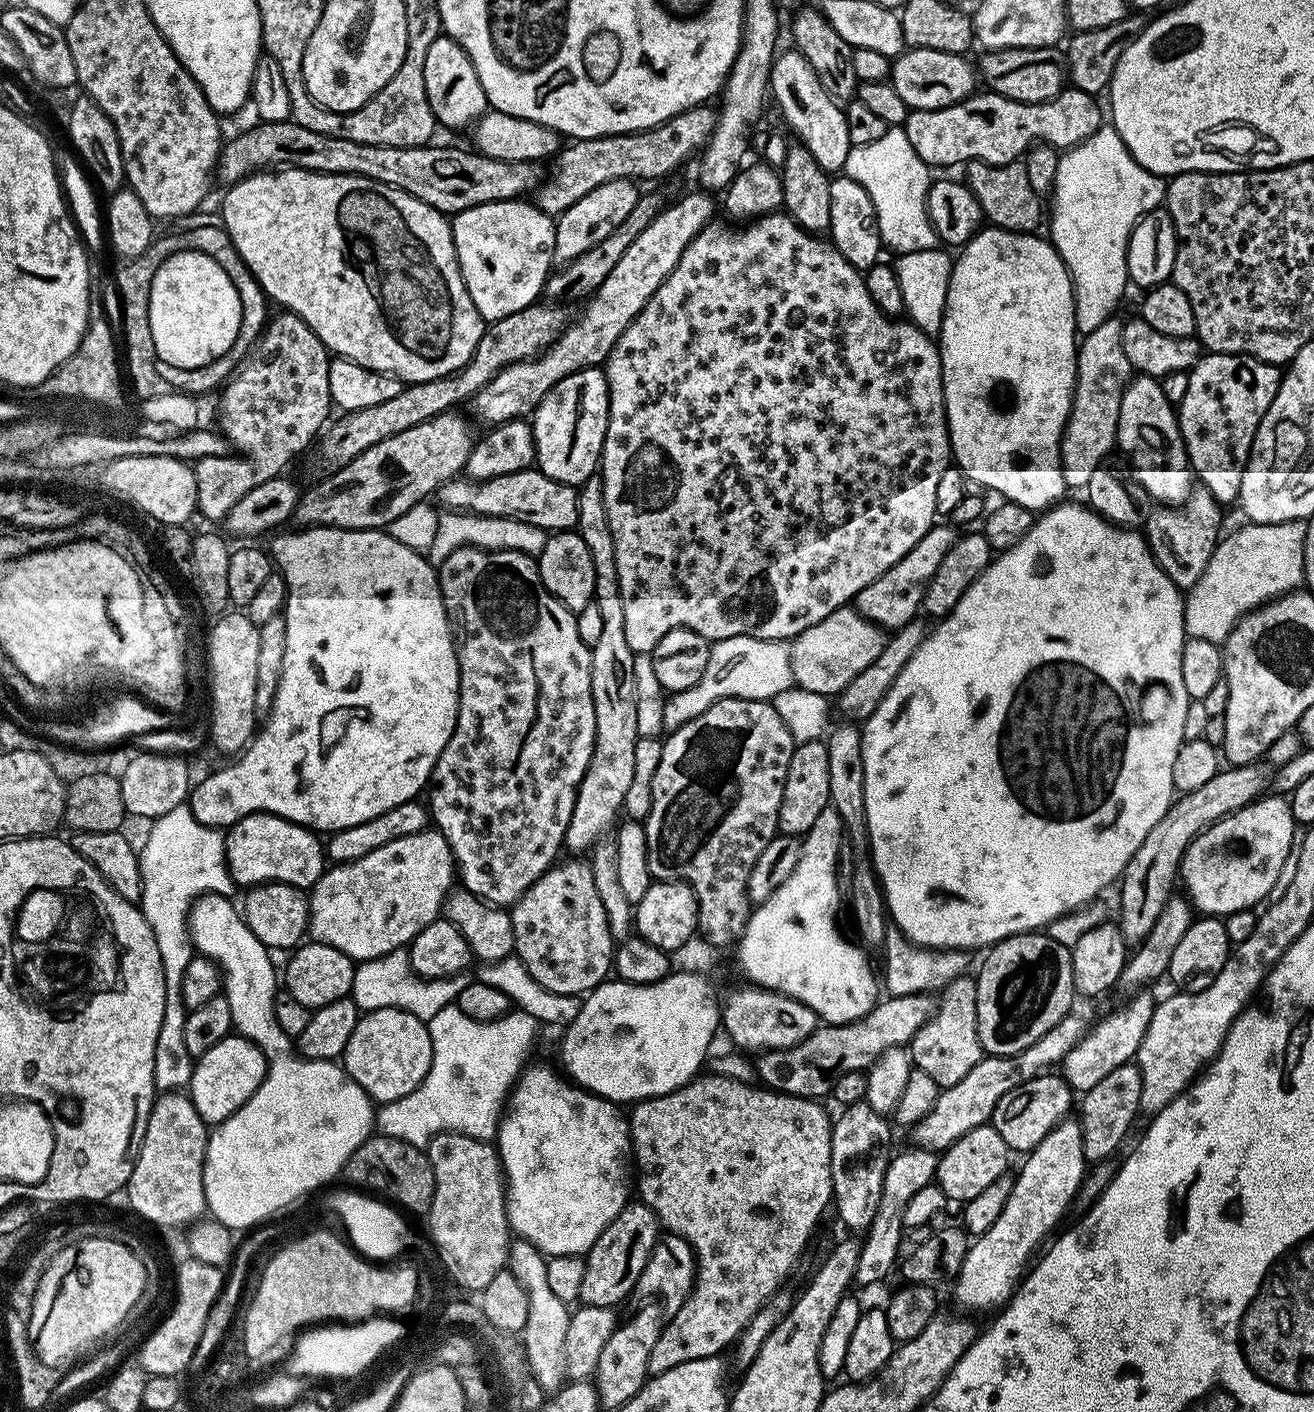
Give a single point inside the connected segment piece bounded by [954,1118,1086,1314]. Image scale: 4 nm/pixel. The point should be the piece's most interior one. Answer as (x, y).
(1049, 1180)

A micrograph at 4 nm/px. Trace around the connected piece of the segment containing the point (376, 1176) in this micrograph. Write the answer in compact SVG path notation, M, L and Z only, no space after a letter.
M369 1136L344 1164L342 1176L352 1183L349 1185L353 1189L379 1194L405 1213L413 1212L423 1217L434 1202L434 1170L428 1161L428 1153L418 1146L410 1146L410 1142L402 1142L402 1138Z

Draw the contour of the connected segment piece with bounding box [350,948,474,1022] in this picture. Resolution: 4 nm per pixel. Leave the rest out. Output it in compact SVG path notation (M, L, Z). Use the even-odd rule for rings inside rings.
M403 948L396 949L386 956L380 956L378 959L361 961L355 970L350 995L357 1007L363 1011L382 1008L405 1009L419 1020L427 1022L430 1018L434 1018L439 1010L451 1007L458 994L473 982L473 975L469 971L445 979L426 981L414 973L409 964L408 951Z

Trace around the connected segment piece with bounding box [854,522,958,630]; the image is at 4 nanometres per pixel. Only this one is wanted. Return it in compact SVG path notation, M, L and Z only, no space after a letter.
M951 523L933 524L930 531L918 538L918 546L914 546L914 550L906 554L906 558L894 562L894 566L890 566L886 574L882 574L874 582L870 582L866 590L859 592L854 607L860 611L861 616L885 630L901 628L906 626L906 622L917 619L924 603L926 586L930 586L930 578L934 578L942 558L946 558L946 550L950 550L957 539L957 529Z

